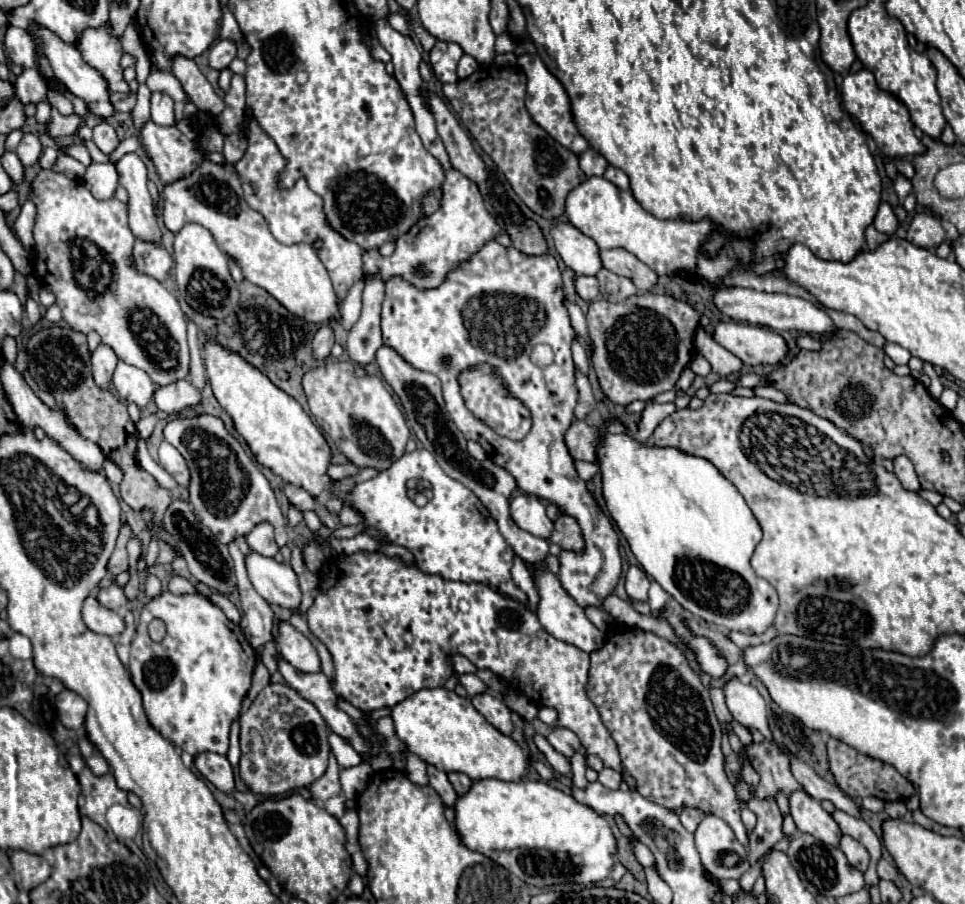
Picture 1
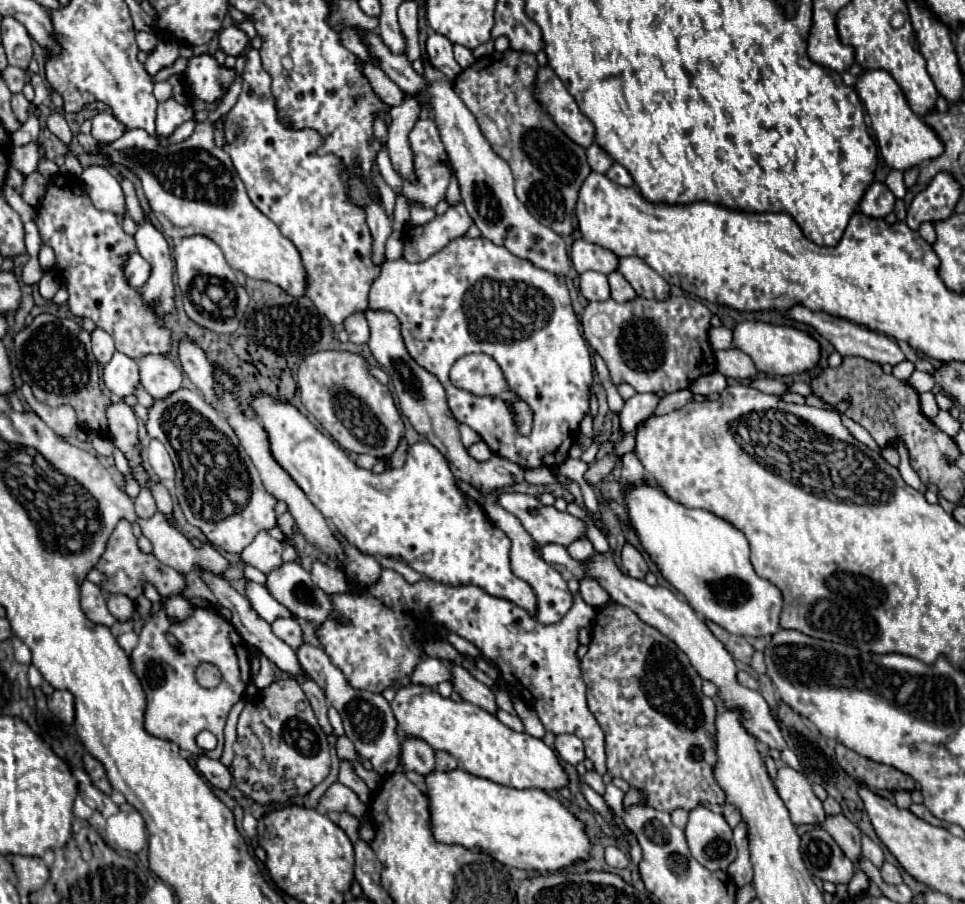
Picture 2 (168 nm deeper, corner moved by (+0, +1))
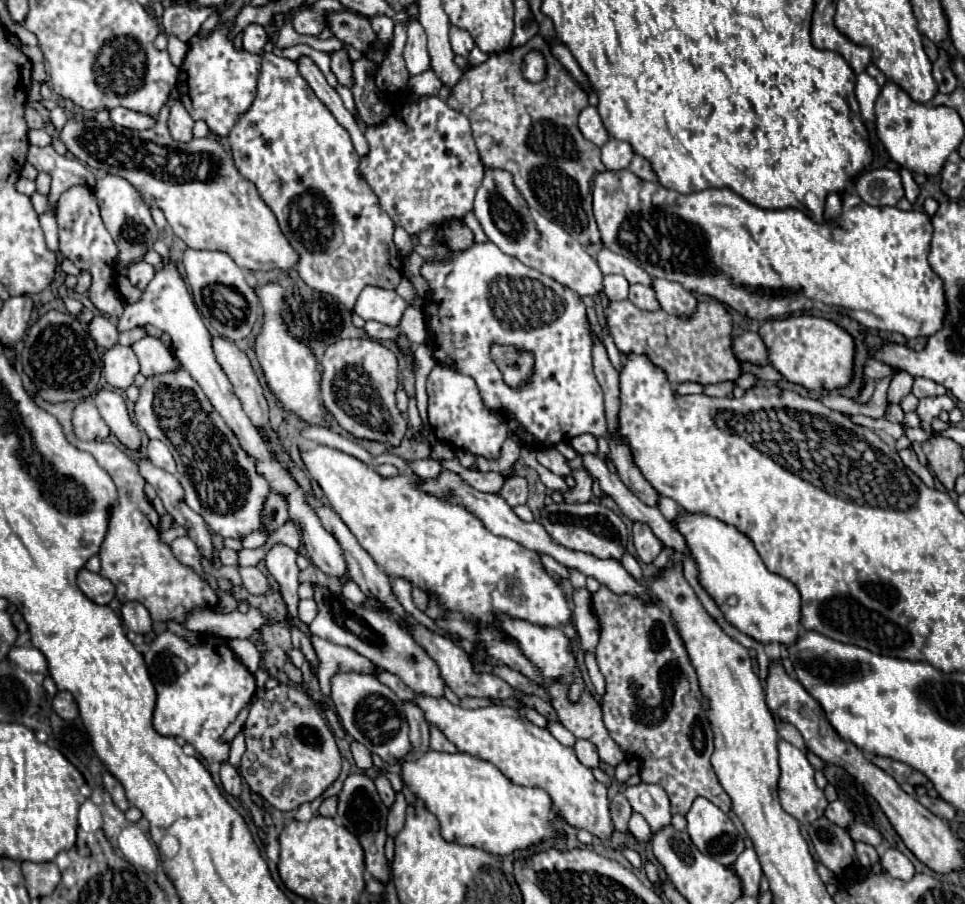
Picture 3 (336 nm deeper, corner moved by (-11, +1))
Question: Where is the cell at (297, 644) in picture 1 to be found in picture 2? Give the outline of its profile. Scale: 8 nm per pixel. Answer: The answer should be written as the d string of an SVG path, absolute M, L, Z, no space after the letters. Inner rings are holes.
M304 644L296 650L298 660L302 664L302 668L310 674L312 680L318 682L318 686L324 690L326 698L330 700L330 704L338 710L338 714L342 716L344 722L344 730L346 736L352 740L352 744L356 746L358 754L362 758L366 758L372 768L382 774L382 776L390 776L396 766L398 766L398 752L400 752L400 736L398 736L398 722L392 714L390 704L386 702L386 698L382 694L374 694L368 690L354 690L346 676L342 674L342 670L338 670L328 654L316 646Z

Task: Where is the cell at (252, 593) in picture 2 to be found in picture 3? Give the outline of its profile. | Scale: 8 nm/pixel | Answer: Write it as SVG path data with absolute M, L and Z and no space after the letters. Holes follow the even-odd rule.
M299 600L299 620L303 624L311 624L317 614L317 604L313 600Z

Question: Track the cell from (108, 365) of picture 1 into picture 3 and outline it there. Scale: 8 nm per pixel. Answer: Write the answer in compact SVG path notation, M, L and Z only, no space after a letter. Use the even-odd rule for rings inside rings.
M103 316L93 318L93 322L89 324L89 332L91 332L91 338L97 342L97 346L103 350L113 348L119 338L119 330L117 330L115 322L111 322Z

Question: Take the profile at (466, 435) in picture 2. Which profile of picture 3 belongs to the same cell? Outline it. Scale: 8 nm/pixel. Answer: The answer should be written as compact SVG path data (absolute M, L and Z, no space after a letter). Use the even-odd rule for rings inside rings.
M437 364L427 378L427 394L429 394L429 422L433 426L435 436L441 442L451 446L453 450L467 450L471 454L489 460L499 456L501 444L509 436L507 424L499 414L491 414L485 408L473 378L457 374L455 370Z

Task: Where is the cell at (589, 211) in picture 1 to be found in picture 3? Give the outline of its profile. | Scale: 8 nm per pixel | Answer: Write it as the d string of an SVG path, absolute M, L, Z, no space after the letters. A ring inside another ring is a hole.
M605 170L605 172L597 174L595 184L593 184L593 214L595 214L597 228L601 232L601 242L611 252L621 254L621 256L637 262L649 276L679 282L689 292L699 292L699 294L713 296L715 300L723 302L725 306L737 310L739 314L755 318L755 320L781 318L781 316L789 316L791 312L799 312L799 310L821 310L821 312L823 310L825 312L837 310L841 314L851 316L853 320L857 320L859 324L863 324L869 330L899 332L899 334L903 334L905 338L911 340L915 336L929 338L929 336L937 334L943 328L943 320L947 316L947 300L945 300L943 280L931 270L929 260L927 260L931 234L933 234L931 220L929 220L927 214L917 212L917 210L901 212L897 208L887 208L887 206L885 208L875 208L875 206L869 206L869 204L861 202L861 198L857 194L853 194L853 192L845 192L843 196L829 194L827 208L825 208L827 222L825 224L815 224L801 210L795 210L795 208L763 210L759 206L749 204L747 200L743 200L739 194L735 194L729 188L709 188L709 190L701 190L701 192L693 192L693 194L679 194L675 190L663 188L659 182L641 182L637 176L629 174L629 170Z

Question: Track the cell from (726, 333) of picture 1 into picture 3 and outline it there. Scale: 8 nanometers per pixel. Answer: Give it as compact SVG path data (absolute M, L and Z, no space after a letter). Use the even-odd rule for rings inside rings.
M789 316L781 320L767 320L759 328L759 336L767 348L771 366L789 382L801 384L807 390L841 388L847 386L853 372L853 338L837 324L815 316Z

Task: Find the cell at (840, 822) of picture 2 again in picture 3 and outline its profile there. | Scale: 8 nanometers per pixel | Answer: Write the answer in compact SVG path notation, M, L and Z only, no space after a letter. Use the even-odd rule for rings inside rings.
M835 800L835 802L829 804L829 810L825 810L825 818L831 820L833 824L845 828L845 830L853 824L853 816L851 816L851 812L847 810L847 806L841 800Z

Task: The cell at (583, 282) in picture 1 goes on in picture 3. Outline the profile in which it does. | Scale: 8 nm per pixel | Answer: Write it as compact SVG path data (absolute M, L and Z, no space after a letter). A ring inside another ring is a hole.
M605 276L603 278L603 294L609 298L609 302L625 300L629 294L629 282L623 276Z

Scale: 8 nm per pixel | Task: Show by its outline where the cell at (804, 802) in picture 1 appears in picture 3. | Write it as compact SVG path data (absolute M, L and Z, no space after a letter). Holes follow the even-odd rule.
M779 740L779 766L781 766L781 778L779 778L779 798L781 798L781 806L785 812L789 812L793 818L797 818L799 822L815 822L825 814L827 808L827 798L823 794L821 788L817 788L815 784L815 770L809 764L805 752L801 752L799 748L795 748L793 744Z

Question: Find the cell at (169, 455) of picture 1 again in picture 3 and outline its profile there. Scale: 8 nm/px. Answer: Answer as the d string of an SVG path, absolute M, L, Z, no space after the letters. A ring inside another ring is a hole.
M149 440L147 458L149 458L155 466L159 466L159 468L171 472L171 474L177 474L177 466L175 466L175 462L173 462L173 456L171 456L169 448L167 448L163 442L159 442L159 440Z

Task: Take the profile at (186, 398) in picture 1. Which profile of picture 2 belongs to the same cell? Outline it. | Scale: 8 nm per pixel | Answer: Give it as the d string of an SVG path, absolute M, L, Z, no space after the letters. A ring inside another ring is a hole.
M146 354L136 360L140 368L140 384L152 398L166 398L182 386L182 370L162 354Z

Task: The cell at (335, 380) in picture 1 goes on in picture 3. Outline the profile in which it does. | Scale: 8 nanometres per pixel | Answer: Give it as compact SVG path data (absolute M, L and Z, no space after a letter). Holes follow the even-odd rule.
M359 338L341 340L325 350L321 360L321 400L337 424L355 438L399 448L407 432L407 418L395 402L397 356L381 342Z

